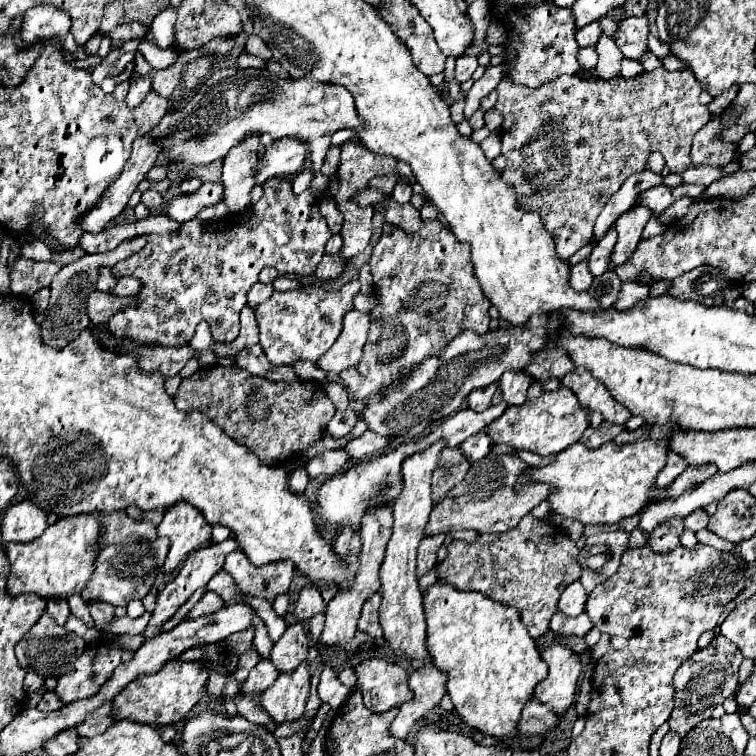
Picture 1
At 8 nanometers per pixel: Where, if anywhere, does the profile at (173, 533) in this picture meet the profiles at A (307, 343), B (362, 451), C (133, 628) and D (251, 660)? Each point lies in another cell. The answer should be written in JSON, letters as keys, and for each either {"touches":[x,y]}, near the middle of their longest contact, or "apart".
{"A":"apart","B":"apart","C":"apart","D":"apart"}

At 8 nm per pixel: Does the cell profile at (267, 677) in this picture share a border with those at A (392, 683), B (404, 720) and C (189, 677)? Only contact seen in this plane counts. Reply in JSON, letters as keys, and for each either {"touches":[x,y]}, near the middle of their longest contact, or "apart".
{"A":"apart","B":"apart","C":"apart"}

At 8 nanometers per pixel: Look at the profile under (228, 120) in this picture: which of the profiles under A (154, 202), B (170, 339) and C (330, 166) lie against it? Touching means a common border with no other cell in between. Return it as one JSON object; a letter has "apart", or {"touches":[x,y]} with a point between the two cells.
{"A":"apart","B":{"touches":[314,193]},"C":{"touches":[322,164]}}

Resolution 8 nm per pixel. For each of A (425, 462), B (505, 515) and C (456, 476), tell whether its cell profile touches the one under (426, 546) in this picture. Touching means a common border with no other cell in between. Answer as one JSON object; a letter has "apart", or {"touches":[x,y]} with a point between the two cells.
{"A":{"touches":[416,558]},"B":{"touches":[434,535]},"C":"apart"}

